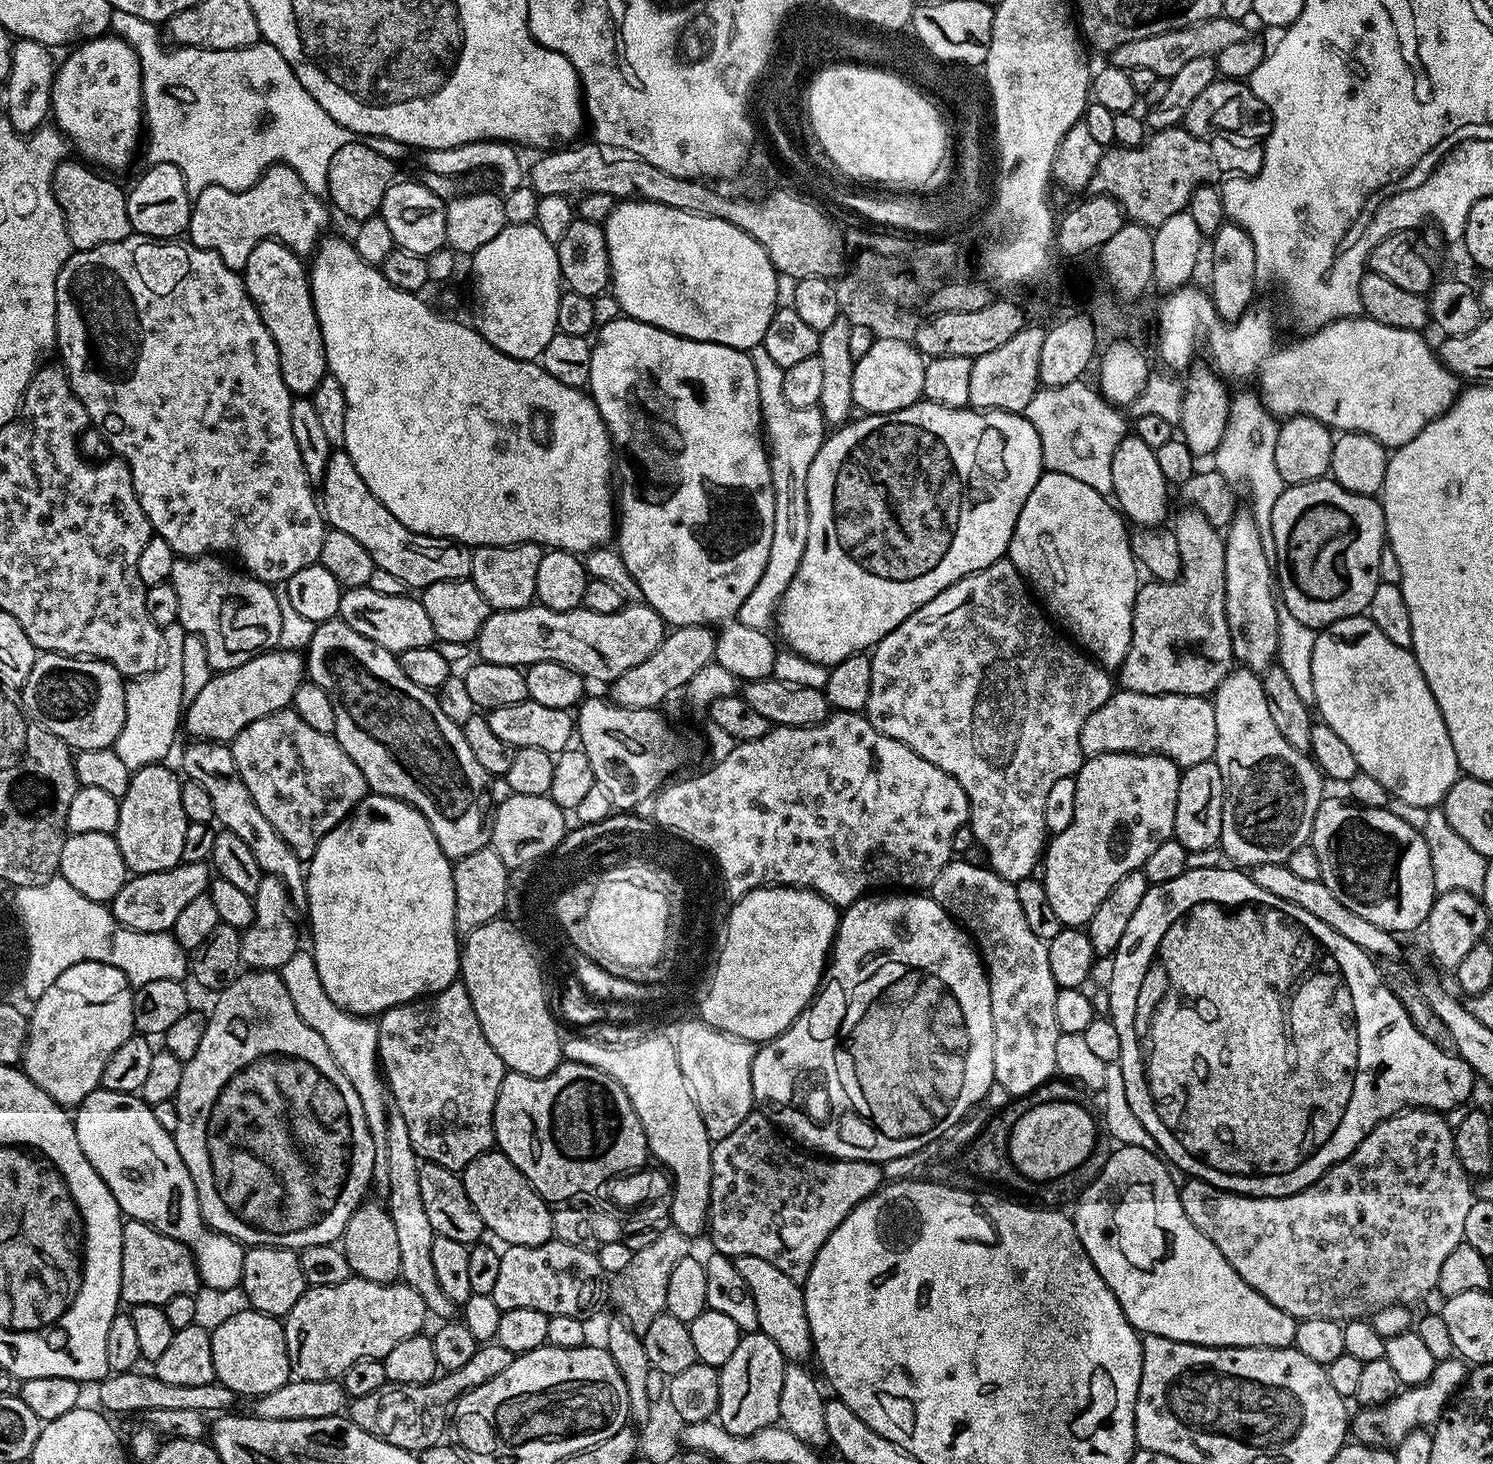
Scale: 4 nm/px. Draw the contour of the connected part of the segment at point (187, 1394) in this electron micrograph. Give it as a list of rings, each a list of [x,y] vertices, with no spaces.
[[[141,1370],[117,1372],[109,1374],[99,1381],[100,1404],[105,1413],[136,1412],[143,1414],[146,1410],[198,1410],[205,1414],[220,1414],[232,1410],[238,1397],[234,1390],[222,1386],[218,1382],[206,1386],[170,1386],[170,1382],[162,1382],[155,1374],[148,1376]]]

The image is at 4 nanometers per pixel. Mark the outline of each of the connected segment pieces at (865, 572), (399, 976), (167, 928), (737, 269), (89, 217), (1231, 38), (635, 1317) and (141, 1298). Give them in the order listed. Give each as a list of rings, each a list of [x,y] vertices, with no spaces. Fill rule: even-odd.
[[[921,398],[917,404],[894,410],[890,414],[864,414],[859,418],[861,420],[853,419],[837,427],[833,431],[836,433],[833,436],[831,433],[818,454],[814,454],[814,462],[810,462],[810,474],[806,474],[806,502],[810,514],[806,554],[802,554],[802,562],[798,562],[798,574],[794,574],[790,586],[786,586],[786,594],[780,600],[774,621],[775,631],[780,631],[781,638],[788,643],[785,645],[791,651],[810,662],[825,666],[842,662],[842,658],[850,658],[850,654],[855,652],[868,652],[879,640],[886,638],[890,630],[902,626],[902,622],[906,622],[914,610],[926,606],[930,598],[942,594],[942,590],[954,586],[954,582],[981,572],[995,560],[1005,559],[1018,514],[1022,514],[1022,506],[1026,506],[1030,490],[1034,490],[1040,473],[1045,471],[1038,430],[1034,430],[1034,426],[1030,426],[1027,418],[1019,412],[989,412],[971,406],[951,408]]]
[[[375,794],[365,796],[364,801],[357,808],[353,808],[352,815],[346,817],[338,826],[334,826],[334,830],[330,830],[330,834],[326,834],[322,842],[318,842],[318,850],[314,850],[312,859],[306,864],[306,909],[308,908],[308,920],[312,923],[310,951],[318,966],[318,978],[322,978],[322,990],[330,994],[332,1002],[355,1016],[376,1018],[394,1006],[408,1004],[411,1000],[420,999],[421,996],[432,996],[436,992],[446,990],[446,986],[457,983],[462,944],[458,939],[454,918],[452,866],[453,861],[448,859],[442,846],[438,846],[434,830],[430,830],[430,822],[426,822],[426,818],[422,818],[422,814],[406,802],[389,796]]]
[[[205,862],[175,864],[170,870],[158,870],[154,874],[132,874],[110,902],[114,918],[130,930],[143,932],[171,932],[178,914],[194,898],[205,895],[210,883],[210,868]]]
[[[622,200],[613,207],[612,213],[604,219],[603,222],[604,237],[606,238],[606,250],[610,258],[610,270],[612,279],[610,281],[611,295],[617,300],[617,309],[623,315],[634,318],[638,322],[646,322],[650,326],[658,326],[667,332],[673,332],[679,336],[685,336],[691,340],[701,340],[702,342],[714,342],[722,346],[730,346],[741,350],[751,350],[757,346],[763,345],[766,326],[770,326],[770,318],[774,318],[778,307],[776,299],[780,296],[780,284],[778,273],[766,250],[750,238],[738,226],[730,222],[722,222],[722,218],[710,218],[709,216],[699,216],[690,214],[686,210],[674,210],[670,206],[661,204],[651,204],[645,200]]]
[[[71,158],[61,160],[60,165],[54,170],[52,179],[54,198],[66,222],[69,245],[75,251],[81,252],[110,242],[125,240],[127,236],[133,235],[130,214],[126,210],[128,198],[125,189],[123,187],[120,189],[114,181],[99,176],[104,174],[95,167],[76,160]]]
[[[1219,15],[1185,28],[1175,28],[1162,34],[1150,34],[1150,38],[1134,38],[1134,42],[1124,42],[1122,46],[1112,49],[1110,64],[1114,68],[1125,68],[1128,72],[1154,70],[1156,77],[1170,78],[1178,74],[1178,70],[1182,70],[1182,66],[1186,66],[1186,62],[1193,58],[1215,58],[1225,46],[1242,42],[1246,38],[1244,27],[1241,21]]]
[[[674,1226],[662,1229],[656,1240],[648,1246],[633,1251],[629,1265],[611,1277],[610,1296],[617,1312],[629,1324],[637,1335],[642,1336],[665,1311],[667,1287],[670,1282],[671,1271],[678,1261],[688,1256],[692,1248],[689,1237]]]
[[[124,1220],[120,1299],[125,1305],[158,1304],[163,1306],[166,1302],[170,1302],[170,1298],[178,1294],[193,1294],[200,1287],[196,1260],[187,1246],[154,1230],[146,1222]]]

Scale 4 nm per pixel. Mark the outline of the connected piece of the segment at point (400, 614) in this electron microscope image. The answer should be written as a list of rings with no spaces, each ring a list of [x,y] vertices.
[[[345,588],[340,594],[339,619],[350,626],[350,630],[358,630],[362,638],[370,638],[370,642],[378,642],[386,650],[402,653],[414,650],[417,646],[433,646],[437,643],[434,626],[426,615],[423,599],[409,594],[378,594],[378,590],[363,588]]]

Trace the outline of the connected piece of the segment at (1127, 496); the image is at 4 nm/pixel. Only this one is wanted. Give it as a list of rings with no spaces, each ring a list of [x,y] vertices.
[[[1135,434],[1125,436],[1118,450],[1114,450],[1114,462],[1110,462],[1110,474],[1112,475],[1111,495],[1114,497],[1117,509],[1133,525],[1141,524],[1139,526],[1141,529],[1159,529],[1163,525],[1160,523],[1168,516],[1170,486],[1166,478],[1162,478],[1156,449],[1146,446],[1146,442],[1142,442],[1142,438],[1138,438]]]

